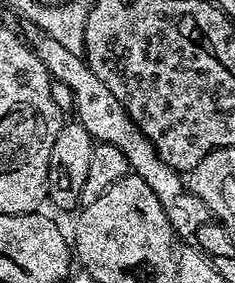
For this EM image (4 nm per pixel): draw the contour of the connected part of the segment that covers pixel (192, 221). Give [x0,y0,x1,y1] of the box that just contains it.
[23,22,211,247]

